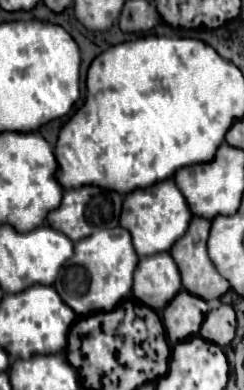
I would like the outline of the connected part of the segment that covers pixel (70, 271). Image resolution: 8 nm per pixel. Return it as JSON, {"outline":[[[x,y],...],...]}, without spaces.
{"outline":[[[113,227],[113,229],[95,231],[87,239],[75,243],[75,253],[59,271],[55,289],[59,291],[59,295],[63,295],[63,301],[77,315],[89,315],[95,311],[113,311],[117,303],[131,297],[135,265],[137,265],[137,255],[127,229]]]}

